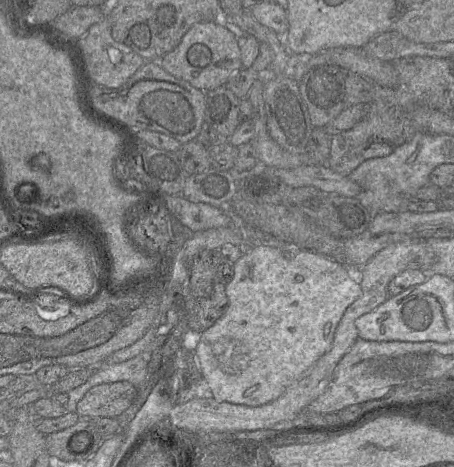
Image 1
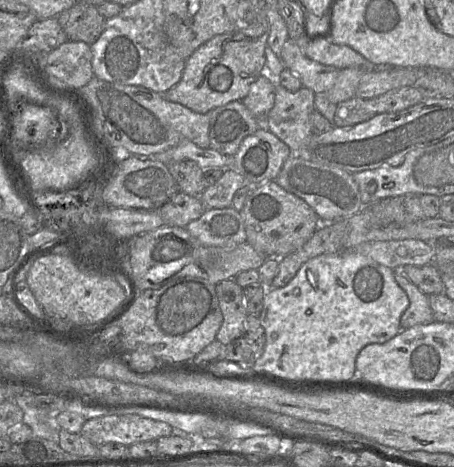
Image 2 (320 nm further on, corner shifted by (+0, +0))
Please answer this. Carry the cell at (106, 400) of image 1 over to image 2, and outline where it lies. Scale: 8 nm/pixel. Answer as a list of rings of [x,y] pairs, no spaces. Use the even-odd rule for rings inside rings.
[[[108,415],[87,420],[81,435],[100,446],[116,443],[129,447],[139,442],[156,442],[159,438],[174,434],[174,428],[157,420],[138,415]]]

